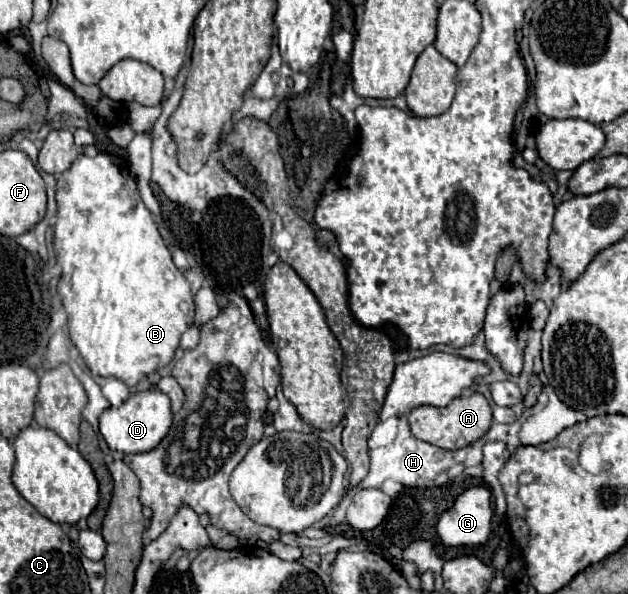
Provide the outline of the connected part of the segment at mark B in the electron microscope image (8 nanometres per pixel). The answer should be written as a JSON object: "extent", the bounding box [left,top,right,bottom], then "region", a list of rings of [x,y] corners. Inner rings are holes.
{"extent":[55,152,195,386],"region":[[[103,152],[93,158],[79,154],[71,168],[57,178],[57,206],[55,252],[67,272],[67,278],[59,282],[59,294],[69,318],[71,340],[93,374],[115,376],[127,386],[137,386],[141,378],[173,360],[181,334],[193,324],[195,308],[189,282],[173,264],[123,158]]]}

